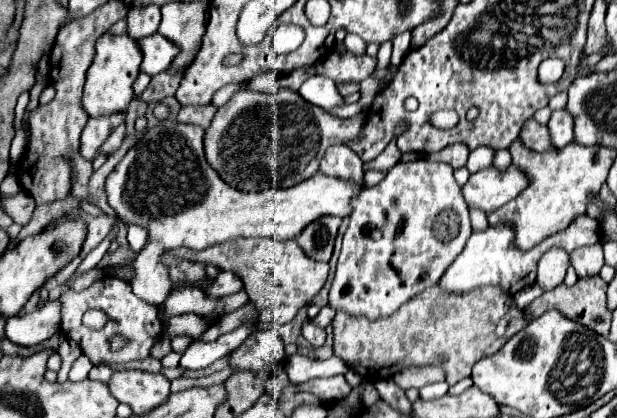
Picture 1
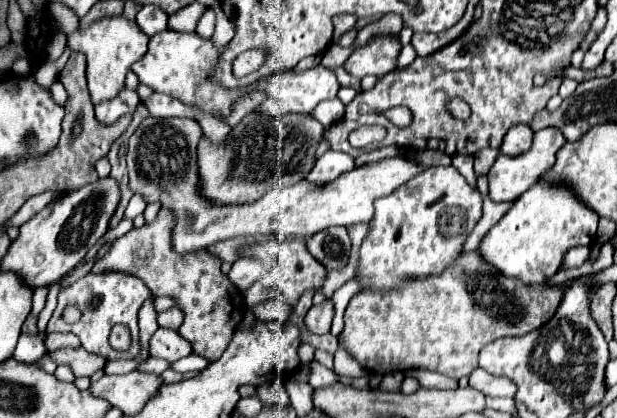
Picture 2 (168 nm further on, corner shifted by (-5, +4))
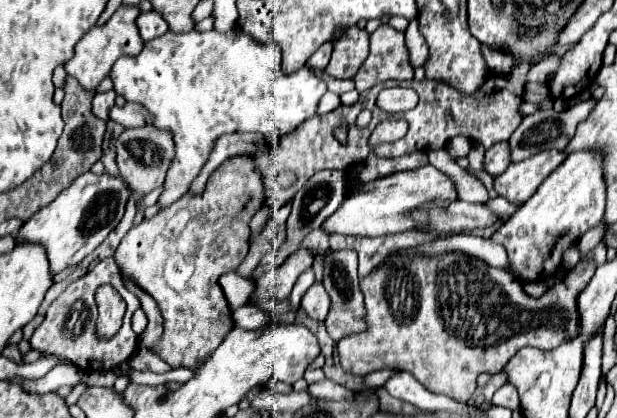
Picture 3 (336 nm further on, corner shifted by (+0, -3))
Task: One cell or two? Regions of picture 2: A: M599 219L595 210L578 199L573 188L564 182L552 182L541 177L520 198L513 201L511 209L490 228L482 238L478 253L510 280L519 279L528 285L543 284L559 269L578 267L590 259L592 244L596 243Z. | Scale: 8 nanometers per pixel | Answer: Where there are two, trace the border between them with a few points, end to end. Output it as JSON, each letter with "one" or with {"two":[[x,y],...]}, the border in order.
{"A":{"two":[[591,245],[579,244],[571,247],[564,254],[560,264],[561,268]]}}

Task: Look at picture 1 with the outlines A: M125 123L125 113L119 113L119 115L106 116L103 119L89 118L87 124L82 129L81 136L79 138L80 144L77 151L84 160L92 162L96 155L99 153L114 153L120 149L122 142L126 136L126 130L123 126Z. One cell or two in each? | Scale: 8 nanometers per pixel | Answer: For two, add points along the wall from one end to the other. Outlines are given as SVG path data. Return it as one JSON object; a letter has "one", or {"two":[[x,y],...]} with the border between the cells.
{"A":{"two":[[122,125],[117,126],[110,133],[99,148],[99,152]]}}

